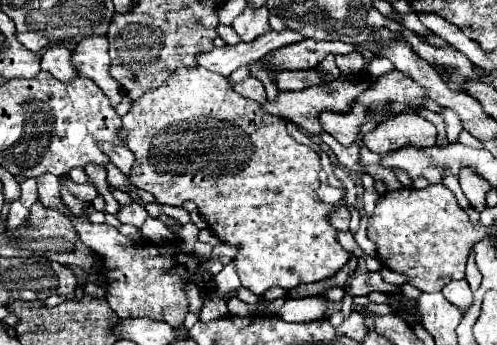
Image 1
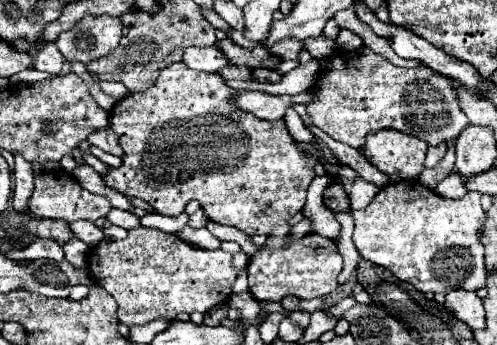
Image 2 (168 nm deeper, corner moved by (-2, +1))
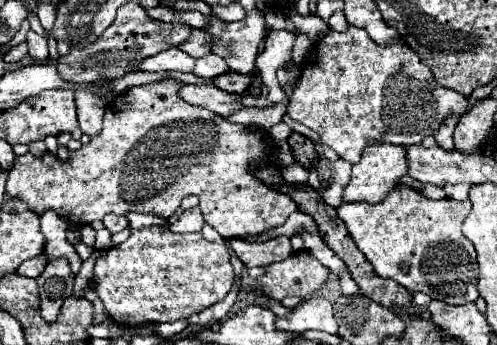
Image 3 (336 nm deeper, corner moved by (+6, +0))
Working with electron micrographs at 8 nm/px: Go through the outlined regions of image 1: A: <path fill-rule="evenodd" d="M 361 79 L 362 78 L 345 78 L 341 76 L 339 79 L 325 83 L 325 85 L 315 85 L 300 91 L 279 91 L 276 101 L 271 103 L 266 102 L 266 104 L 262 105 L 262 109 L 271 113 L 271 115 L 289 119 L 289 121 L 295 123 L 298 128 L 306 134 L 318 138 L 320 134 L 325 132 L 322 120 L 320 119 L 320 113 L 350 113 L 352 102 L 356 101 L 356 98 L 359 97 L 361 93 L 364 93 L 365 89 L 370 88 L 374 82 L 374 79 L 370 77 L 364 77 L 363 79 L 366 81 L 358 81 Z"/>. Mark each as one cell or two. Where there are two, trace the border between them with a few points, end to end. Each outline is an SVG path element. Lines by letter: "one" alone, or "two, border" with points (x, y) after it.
A: one

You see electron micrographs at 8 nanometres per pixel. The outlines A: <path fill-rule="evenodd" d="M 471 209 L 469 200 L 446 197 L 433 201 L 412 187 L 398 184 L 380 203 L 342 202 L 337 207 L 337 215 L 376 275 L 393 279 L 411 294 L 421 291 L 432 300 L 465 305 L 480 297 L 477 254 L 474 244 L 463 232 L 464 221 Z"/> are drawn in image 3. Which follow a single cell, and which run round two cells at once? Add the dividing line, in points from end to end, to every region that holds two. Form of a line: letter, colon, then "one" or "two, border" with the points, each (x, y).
A: one

